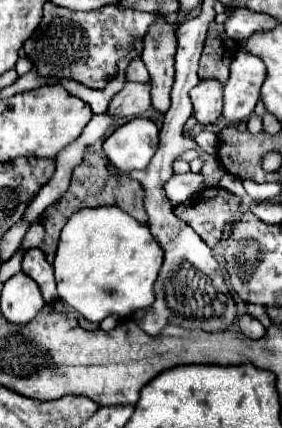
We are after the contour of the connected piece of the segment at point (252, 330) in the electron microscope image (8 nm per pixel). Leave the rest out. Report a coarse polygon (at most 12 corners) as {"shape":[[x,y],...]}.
{"shape":[[243,314],[241,332],[253,340],[265,336],[265,328],[257,318]]}

